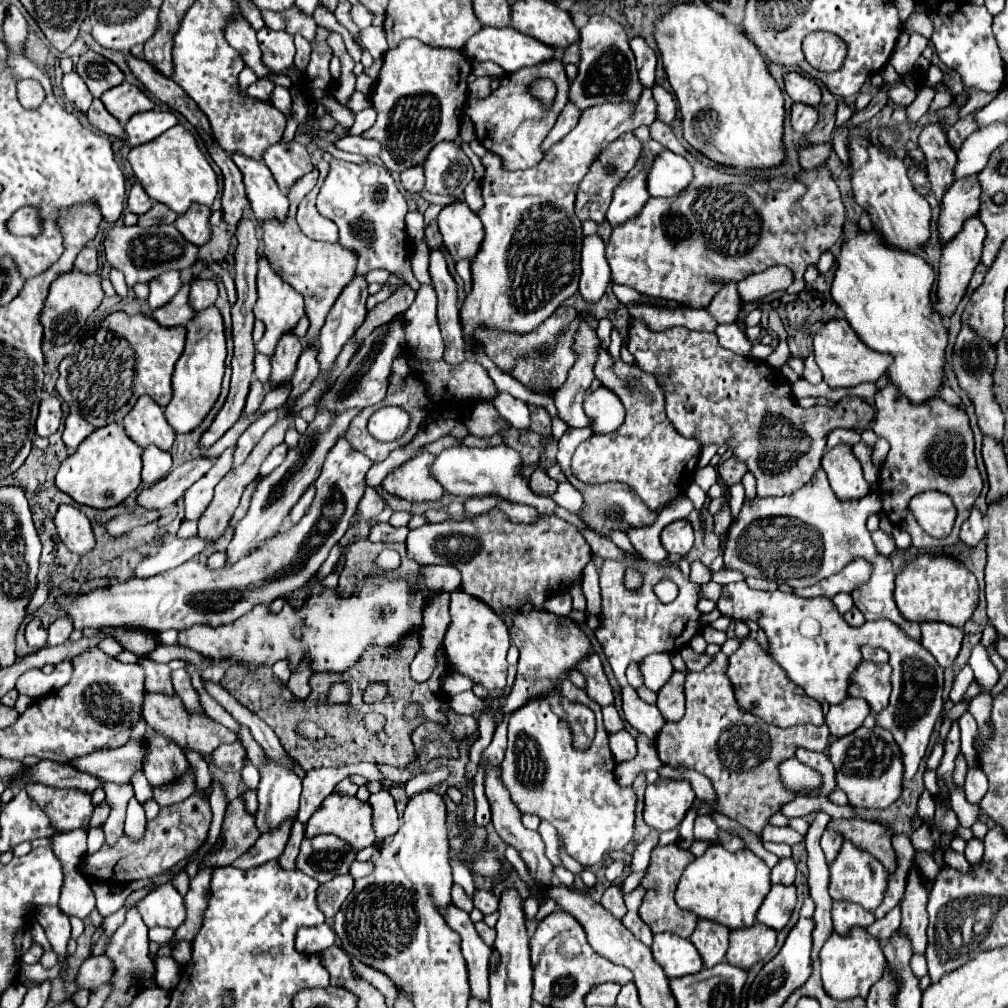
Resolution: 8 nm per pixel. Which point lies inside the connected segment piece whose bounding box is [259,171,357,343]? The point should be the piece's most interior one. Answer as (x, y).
(317, 270)

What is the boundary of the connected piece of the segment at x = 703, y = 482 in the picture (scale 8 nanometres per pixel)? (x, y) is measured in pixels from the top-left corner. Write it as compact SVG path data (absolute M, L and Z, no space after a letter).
M707 465L703 469L696 469L693 473L693 482L695 482L705 492L717 482L717 470L711 465Z

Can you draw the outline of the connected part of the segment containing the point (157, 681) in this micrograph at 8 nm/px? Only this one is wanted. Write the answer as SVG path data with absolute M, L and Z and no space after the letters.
M143 659L141 667L145 669L145 691L163 691L163 695L175 695L169 679L171 669L167 665Z

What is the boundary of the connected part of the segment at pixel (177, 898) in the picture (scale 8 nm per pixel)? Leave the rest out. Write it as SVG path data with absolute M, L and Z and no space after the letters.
M169 883L153 887L153 891L141 899L137 911L147 927L171 927L177 929L185 921L183 895Z

